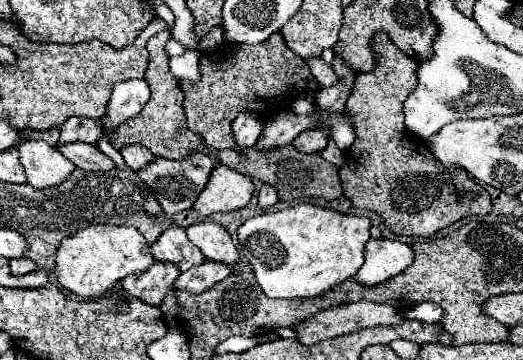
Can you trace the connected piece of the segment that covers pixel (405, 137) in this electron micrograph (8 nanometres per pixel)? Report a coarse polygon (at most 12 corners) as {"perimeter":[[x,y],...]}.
{"perimeter":[[386,32],[346,104],[344,196],[400,236],[488,214],[406,130],[416,62]]}

